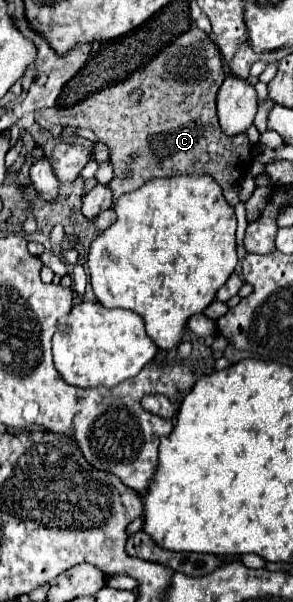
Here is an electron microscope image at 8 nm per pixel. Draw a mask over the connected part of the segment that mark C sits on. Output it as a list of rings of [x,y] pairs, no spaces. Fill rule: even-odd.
[[[191,26],[177,40],[167,44],[149,64],[135,70],[125,80],[111,84],[99,92],[93,92],[69,108],[37,110],[35,122],[45,130],[53,126],[79,126],[81,130],[91,130],[103,144],[107,144],[111,162],[115,166],[115,178],[109,182],[115,200],[125,192],[137,190],[151,178],[165,178],[177,174],[211,174],[225,190],[227,202],[235,206],[239,202],[239,184],[235,182],[239,182],[243,172],[247,170],[247,164],[251,162],[251,152],[257,148],[257,144],[253,146],[249,142],[247,132],[229,136],[221,130],[215,114],[215,96],[223,78],[225,72],[221,68],[221,56],[217,46],[211,42],[209,34],[205,34],[197,26]],[[133,88],[143,90],[143,98],[139,104],[129,102],[129,92]]]

